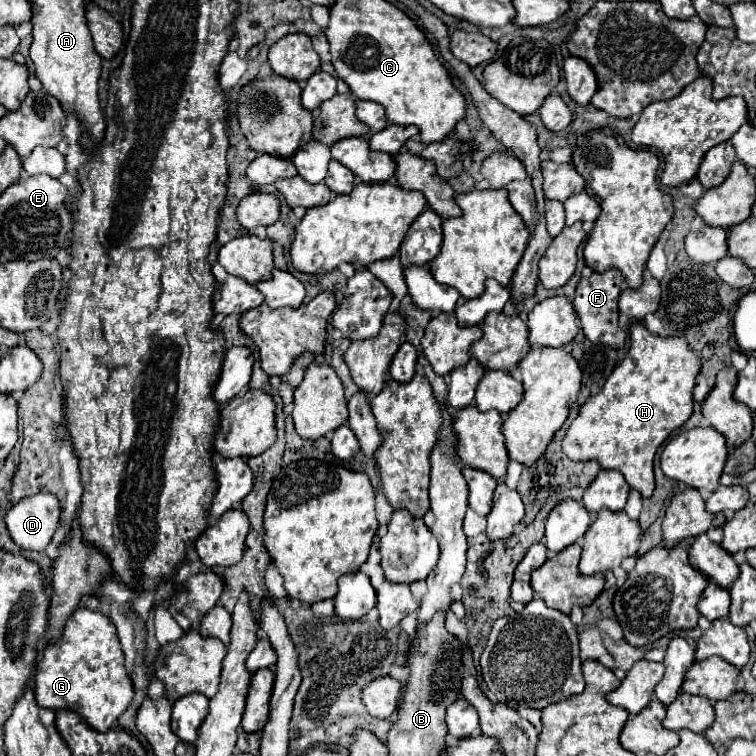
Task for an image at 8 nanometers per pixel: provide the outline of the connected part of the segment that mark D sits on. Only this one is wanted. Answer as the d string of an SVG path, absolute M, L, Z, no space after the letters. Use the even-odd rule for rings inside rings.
M36 494L22 498L6 514L6 526L12 540L24 550L44 552L60 522L60 504L54 494Z

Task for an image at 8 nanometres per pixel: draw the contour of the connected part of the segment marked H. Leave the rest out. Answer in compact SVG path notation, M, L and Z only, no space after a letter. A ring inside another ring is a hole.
M642 324L636 326L638 346L630 348L602 390L580 406L562 442L570 460L598 460L606 468L584 490L582 502L588 512L602 508L622 510L630 488L650 498L654 490L652 462L658 446L692 416L692 388L700 358L688 348L684 338L662 338L650 334Z

